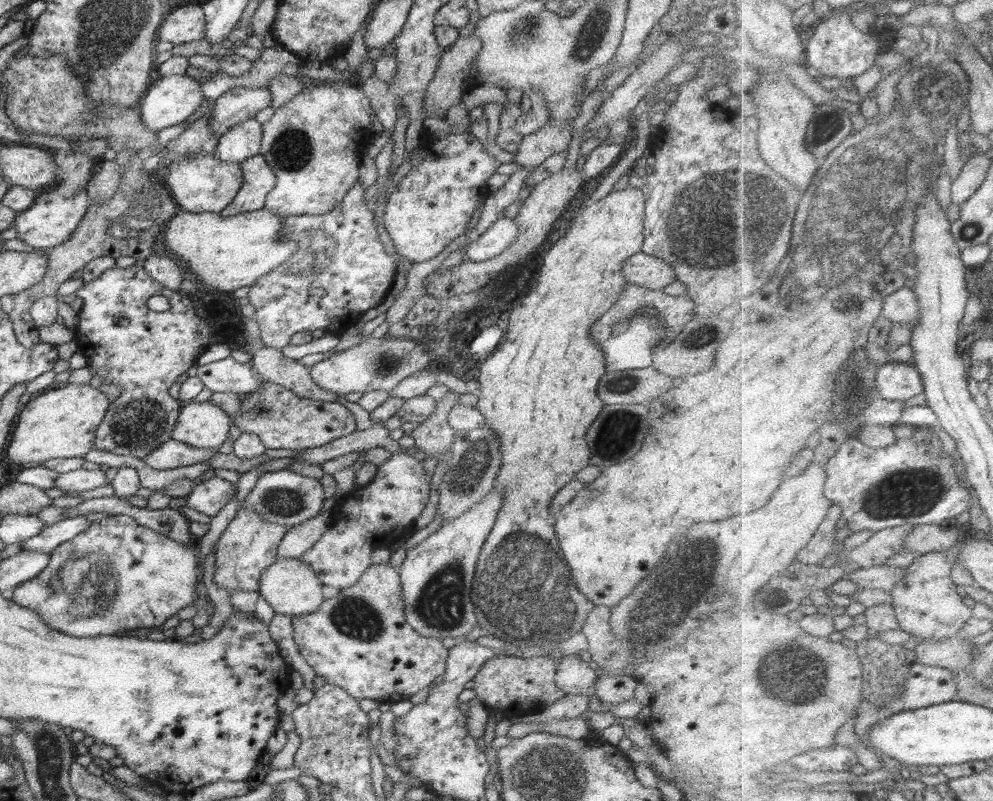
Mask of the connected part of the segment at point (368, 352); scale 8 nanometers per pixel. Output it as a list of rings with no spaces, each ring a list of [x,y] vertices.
[[[366,337],[361,343],[344,351],[334,353],[328,359],[311,366],[311,377],[324,390],[345,396],[350,392],[372,392],[385,390],[390,392],[404,378],[425,369],[433,363],[433,357],[424,343],[414,342],[410,338],[387,340],[385,337]]]

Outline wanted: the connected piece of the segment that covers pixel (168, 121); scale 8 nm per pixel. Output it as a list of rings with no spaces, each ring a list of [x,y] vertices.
[[[186,74],[174,75],[153,82],[136,107],[140,109],[143,125],[154,132],[158,132],[163,128],[184,122],[191,114],[196,112],[203,98],[202,83]]]

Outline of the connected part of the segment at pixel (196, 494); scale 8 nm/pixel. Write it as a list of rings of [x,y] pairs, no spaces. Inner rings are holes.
[[[215,476],[206,481],[196,481],[187,497],[187,506],[211,518],[218,516],[220,510],[237,495],[237,485]]]

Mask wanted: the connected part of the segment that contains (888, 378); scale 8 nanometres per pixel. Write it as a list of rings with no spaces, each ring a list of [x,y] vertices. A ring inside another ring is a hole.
[[[889,360],[878,371],[877,386],[886,400],[910,400],[927,391],[925,378],[917,365]]]

